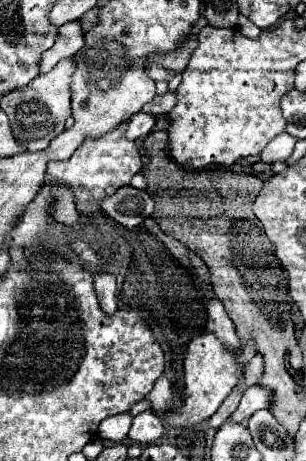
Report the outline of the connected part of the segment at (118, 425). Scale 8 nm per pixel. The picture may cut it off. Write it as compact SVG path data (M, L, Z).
M121 414L121 416L111 416L111 418L105 418L101 428L99 428L99 436L105 438L105 440L115 440L115 442L121 442L127 438L127 432L131 428L131 422L133 422L133 416L131 414Z

